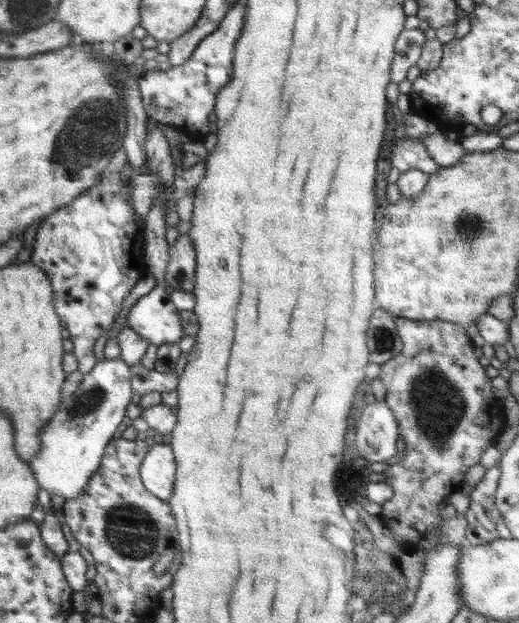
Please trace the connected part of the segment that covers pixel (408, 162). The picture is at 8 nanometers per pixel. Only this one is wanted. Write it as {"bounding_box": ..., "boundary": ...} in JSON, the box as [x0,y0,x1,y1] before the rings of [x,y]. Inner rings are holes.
{"bounding_box":[390,134,442,175],"boundary":[[[399,134],[392,147],[390,156],[391,167],[396,167],[398,171],[405,172],[416,168],[424,171],[428,175],[434,174],[438,168],[442,168],[426,152],[421,139],[408,139]]]}

